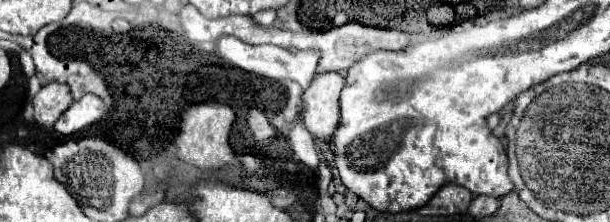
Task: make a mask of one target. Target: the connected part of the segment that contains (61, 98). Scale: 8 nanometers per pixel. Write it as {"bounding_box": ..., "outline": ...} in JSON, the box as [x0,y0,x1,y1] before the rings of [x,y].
{"bounding_box":[33,83,73,127],"outline":[[[47,83],[39,89],[39,93],[33,99],[35,121],[39,125],[53,127],[53,123],[65,113],[65,109],[69,109],[71,103],[73,97],[65,83]]]}

